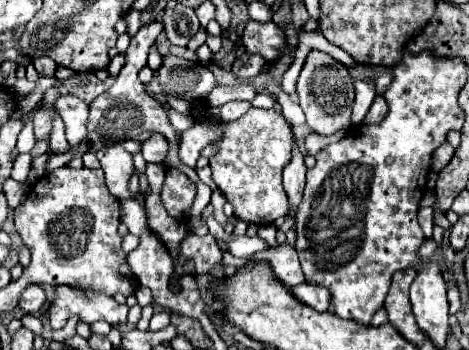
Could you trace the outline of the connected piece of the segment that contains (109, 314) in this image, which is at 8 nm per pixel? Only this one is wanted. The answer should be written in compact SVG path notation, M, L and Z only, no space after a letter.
M55 286L55 298L49 308L51 328L63 328L67 318L77 314L81 322L93 324L97 320L107 320L111 326L125 324L129 307L117 304L113 298L99 292L83 292L81 288Z

